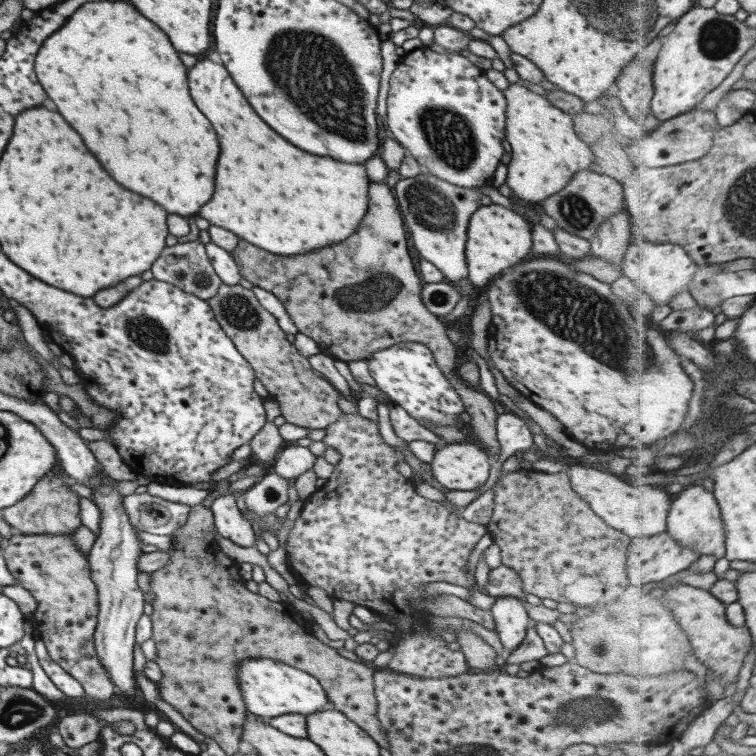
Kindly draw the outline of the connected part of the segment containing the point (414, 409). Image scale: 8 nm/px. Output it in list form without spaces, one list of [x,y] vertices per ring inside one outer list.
[[[398,342],[375,351],[366,359],[369,374],[377,388],[393,403],[398,404],[411,418],[423,418],[441,426],[459,429],[463,422],[457,414],[464,411],[461,399],[439,370],[431,351],[418,342]]]

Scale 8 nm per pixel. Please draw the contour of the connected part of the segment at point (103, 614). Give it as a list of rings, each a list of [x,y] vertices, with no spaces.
[[[111,486],[90,488],[93,503],[99,509],[99,536],[94,539],[86,556],[89,563],[91,580],[95,583],[97,592],[97,620],[93,633],[93,644],[96,657],[110,681],[116,686],[117,695],[125,698],[125,702],[133,704],[135,698],[135,674],[132,666],[132,652],[135,627],[142,615],[145,594],[139,590],[135,578],[138,570],[137,559],[142,553],[141,542],[135,534],[135,528],[129,524],[126,510],[121,506],[123,496],[117,494]]]

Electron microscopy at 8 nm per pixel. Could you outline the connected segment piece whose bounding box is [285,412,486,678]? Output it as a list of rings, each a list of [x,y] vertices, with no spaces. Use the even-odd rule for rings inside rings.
[[[342,412],[342,415],[336,419],[335,422],[327,425],[325,428],[325,434],[322,442],[328,447],[332,446],[339,452],[341,459],[339,463],[333,466],[333,472],[331,476],[327,479],[327,482],[314,491],[305,501],[302,506],[302,509],[299,512],[299,517],[293,522],[292,528],[289,531],[289,534],[286,538],[287,545],[285,545],[285,562],[289,564],[291,569],[291,574],[293,576],[298,576],[299,579],[305,586],[318,586],[323,590],[329,598],[332,600],[341,600],[341,602],[351,602],[353,606],[360,606],[369,609],[371,612],[381,616],[385,620],[393,621],[394,625],[398,628],[399,633],[393,633],[393,637],[390,640],[390,644],[395,646],[396,652],[392,655],[392,659],[388,662],[387,665],[383,667],[384,670],[393,671],[396,673],[411,675],[412,677],[421,677],[421,678],[431,678],[431,677],[452,677],[458,674],[465,672],[468,668],[468,665],[465,662],[464,654],[459,651],[451,651],[445,646],[447,642],[443,641],[441,637],[438,636],[438,632],[424,627],[423,618],[428,615],[428,612],[423,611],[423,602],[431,601],[439,596],[443,595],[434,595],[430,596],[426,594],[423,588],[420,588],[423,584],[427,582],[449,582],[449,584],[456,584],[457,586],[463,586],[469,589],[469,586],[474,585],[473,572],[468,571],[466,564],[469,561],[469,553],[473,550],[479,539],[486,534],[486,529],[484,526],[479,526],[479,524],[473,524],[463,520],[461,516],[454,515],[449,513],[441,504],[433,503],[431,500],[426,500],[421,498],[415,493],[415,486],[412,480],[407,480],[401,476],[395,469],[396,463],[405,462],[404,457],[401,456],[401,453],[396,453],[381,440],[381,437],[377,431],[377,423],[369,420],[368,418],[363,418],[356,415],[346,414]],[[422,630],[427,630],[435,633],[436,637],[430,637],[423,635],[423,637],[418,636],[417,632]]]

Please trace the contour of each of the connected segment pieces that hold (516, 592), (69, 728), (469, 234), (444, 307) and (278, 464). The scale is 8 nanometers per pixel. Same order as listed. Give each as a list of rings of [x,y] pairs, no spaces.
[[[503,564],[489,569],[485,594],[493,598],[511,596],[519,600],[523,600],[525,595],[520,576],[512,568]]]
[[[67,715],[59,720],[57,734],[65,746],[76,751],[77,748],[95,741],[103,725],[104,720],[90,715]]]
[[[489,204],[481,206],[469,217],[464,244],[464,256],[468,279],[476,291],[484,290],[488,282],[502,270],[527,258],[531,250],[531,230],[529,224],[515,211],[504,206]]]
[[[447,281],[424,283],[420,290],[423,306],[435,316],[449,314],[459,300],[459,290]]]
[[[285,444],[276,454],[273,462],[273,473],[289,483],[303,472],[311,470],[316,457],[305,447]]]

